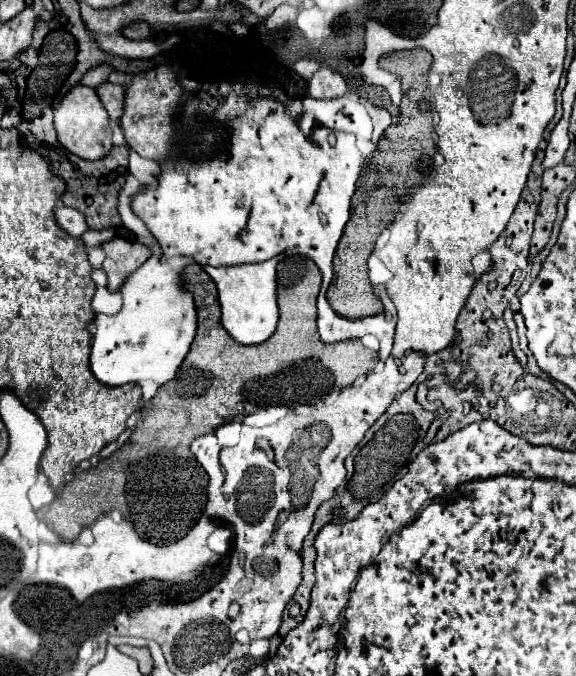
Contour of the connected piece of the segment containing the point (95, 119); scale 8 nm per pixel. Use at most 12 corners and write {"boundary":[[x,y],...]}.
{"boundary":[[73,85],[55,107],[57,141],[99,161],[111,149],[95,89]]}

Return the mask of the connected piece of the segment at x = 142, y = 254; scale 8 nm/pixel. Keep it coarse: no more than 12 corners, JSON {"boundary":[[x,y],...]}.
{"boundary":[[121,237],[101,243],[109,291],[149,257],[145,245]]}

